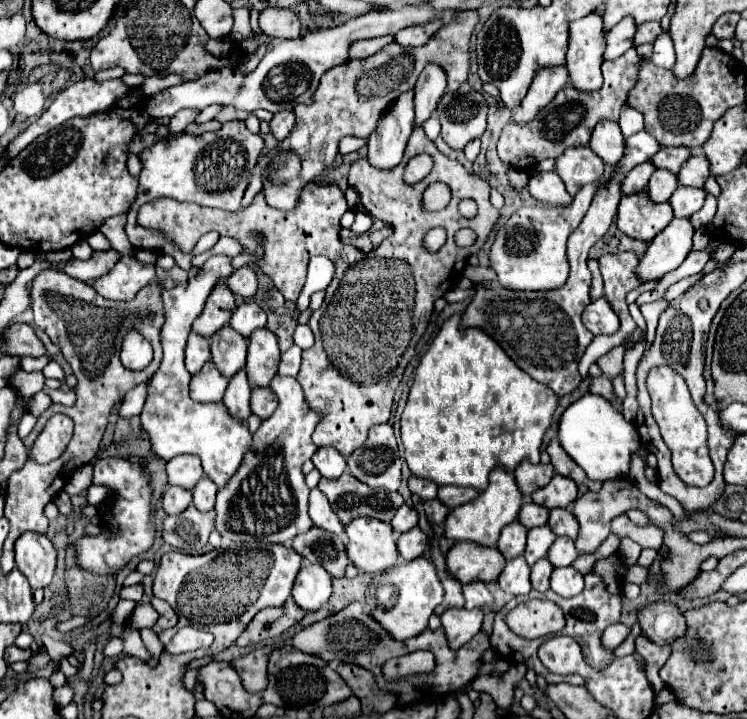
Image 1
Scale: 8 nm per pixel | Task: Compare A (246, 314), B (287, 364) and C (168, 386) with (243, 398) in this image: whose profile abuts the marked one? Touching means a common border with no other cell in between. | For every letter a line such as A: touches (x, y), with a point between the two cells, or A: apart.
A: apart
B: apart
C: touches (230, 413)

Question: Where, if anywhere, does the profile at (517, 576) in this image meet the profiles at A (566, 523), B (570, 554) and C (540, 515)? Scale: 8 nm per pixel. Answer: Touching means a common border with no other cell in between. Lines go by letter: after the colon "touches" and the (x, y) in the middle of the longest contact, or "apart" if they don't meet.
A: apart
B: apart
C: apart

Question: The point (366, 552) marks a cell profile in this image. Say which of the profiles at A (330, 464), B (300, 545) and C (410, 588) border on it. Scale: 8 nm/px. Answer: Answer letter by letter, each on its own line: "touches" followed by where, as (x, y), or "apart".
A: apart
B: touches (346, 551)
C: touches (385, 569)

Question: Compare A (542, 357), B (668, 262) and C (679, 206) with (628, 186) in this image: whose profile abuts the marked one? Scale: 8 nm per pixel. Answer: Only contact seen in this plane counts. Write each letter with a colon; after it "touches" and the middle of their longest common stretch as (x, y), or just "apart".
A: touches (621, 185)
B: apart
C: apart

